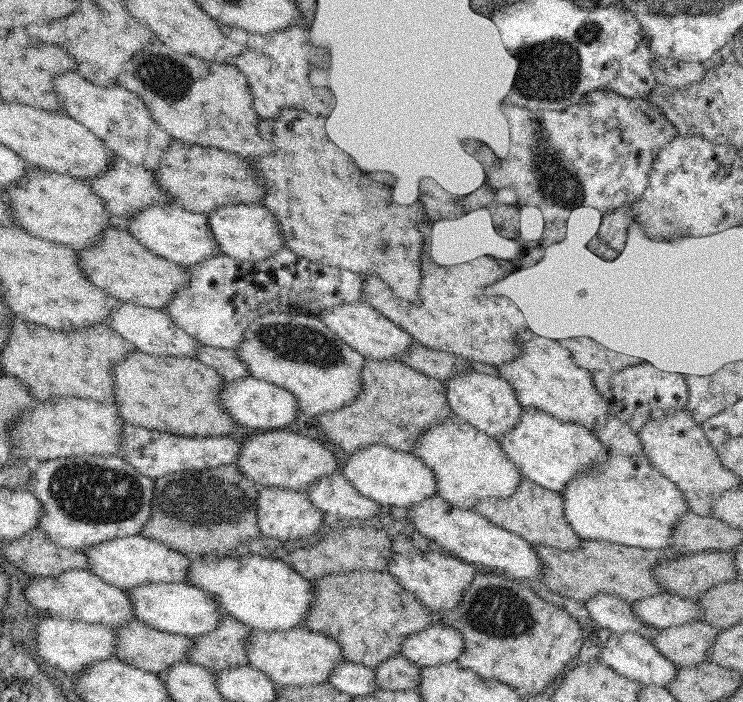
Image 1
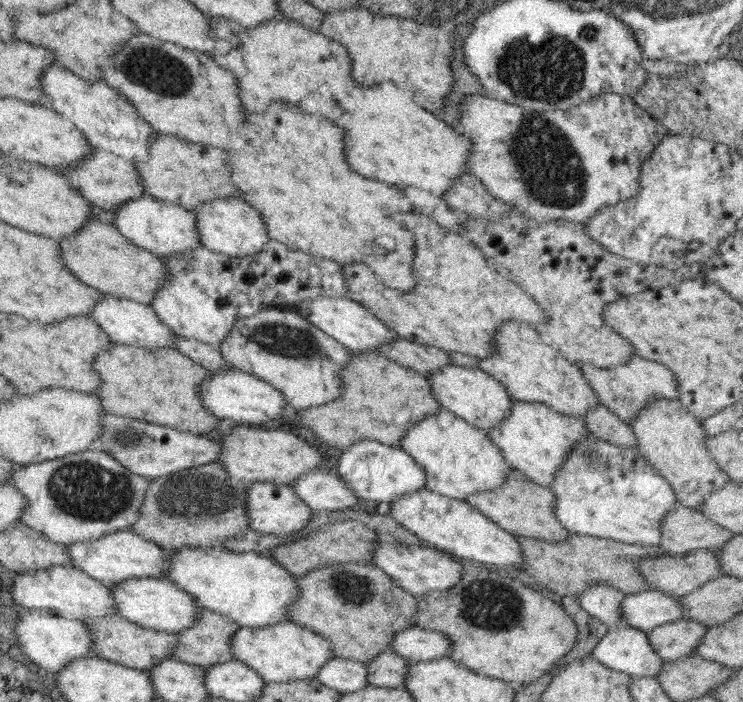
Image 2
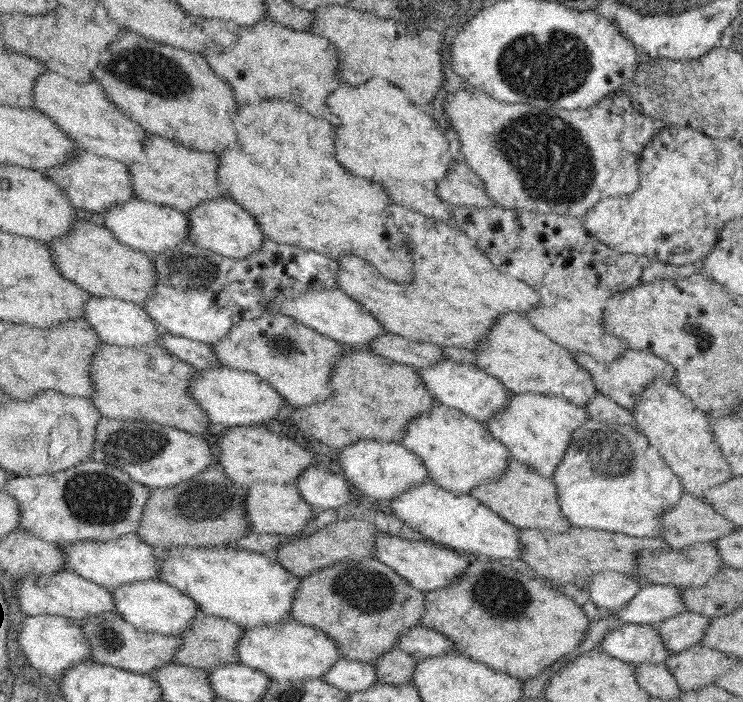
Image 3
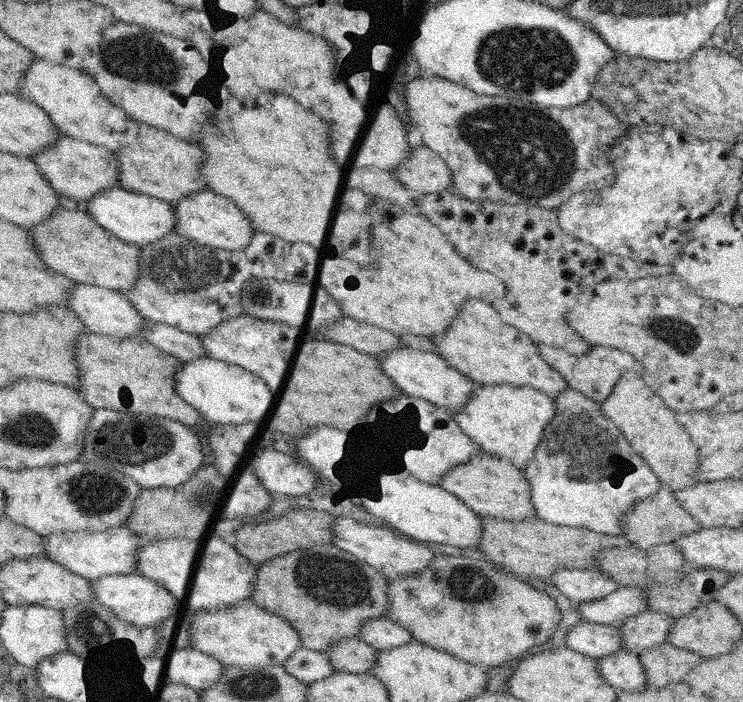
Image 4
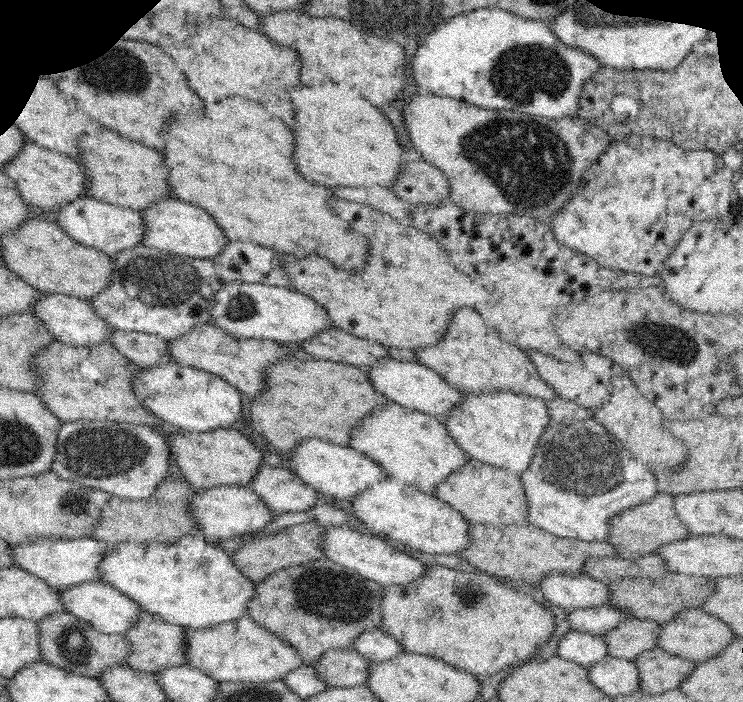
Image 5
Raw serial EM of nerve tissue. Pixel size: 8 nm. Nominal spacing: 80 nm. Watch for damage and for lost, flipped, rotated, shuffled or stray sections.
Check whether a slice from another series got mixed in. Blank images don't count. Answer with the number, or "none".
none

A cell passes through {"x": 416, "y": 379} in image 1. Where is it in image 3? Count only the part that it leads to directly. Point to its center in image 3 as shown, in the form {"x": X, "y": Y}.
{"x": 375, "y": 399}

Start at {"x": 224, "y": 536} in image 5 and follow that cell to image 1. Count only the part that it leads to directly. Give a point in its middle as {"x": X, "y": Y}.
{"x": 285, "y": 515}

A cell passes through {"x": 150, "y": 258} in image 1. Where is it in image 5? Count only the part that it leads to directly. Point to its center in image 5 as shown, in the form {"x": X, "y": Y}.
{"x": 40, "y": 251}

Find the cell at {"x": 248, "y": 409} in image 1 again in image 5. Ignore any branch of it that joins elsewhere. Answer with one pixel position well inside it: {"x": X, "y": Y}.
{"x": 191, "y": 400}

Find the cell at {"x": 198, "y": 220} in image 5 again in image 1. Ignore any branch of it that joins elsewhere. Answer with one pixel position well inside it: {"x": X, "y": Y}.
{"x": 247, "y": 232}

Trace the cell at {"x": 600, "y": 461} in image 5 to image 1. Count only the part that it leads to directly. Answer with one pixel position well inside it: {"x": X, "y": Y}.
{"x": 627, "y": 502}

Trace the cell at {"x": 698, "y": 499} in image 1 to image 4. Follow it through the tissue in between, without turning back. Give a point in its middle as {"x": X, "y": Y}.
{"x": 653, "y": 428}

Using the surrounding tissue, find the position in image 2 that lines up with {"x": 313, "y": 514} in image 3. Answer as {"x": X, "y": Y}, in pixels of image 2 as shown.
{"x": 298, "y": 510}

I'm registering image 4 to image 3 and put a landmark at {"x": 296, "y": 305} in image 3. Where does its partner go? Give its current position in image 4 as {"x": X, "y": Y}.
{"x": 299, "y": 305}

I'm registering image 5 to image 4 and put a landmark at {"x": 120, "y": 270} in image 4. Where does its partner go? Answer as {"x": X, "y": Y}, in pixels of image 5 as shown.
{"x": 105, "y": 285}

